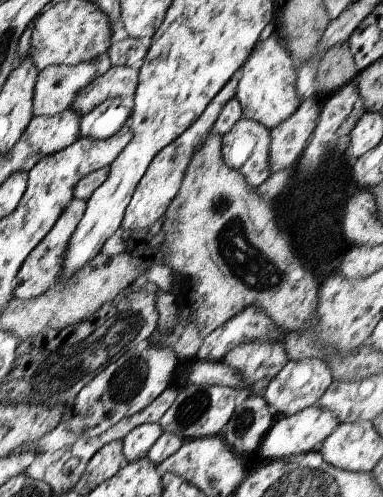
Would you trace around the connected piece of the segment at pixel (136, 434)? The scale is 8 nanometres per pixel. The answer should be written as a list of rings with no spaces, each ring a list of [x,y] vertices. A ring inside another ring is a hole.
[[[158,423],[143,424],[130,431],[123,439],[125,463],[133,463],[147,457],[149,449],[161,437],[161,426]]]

